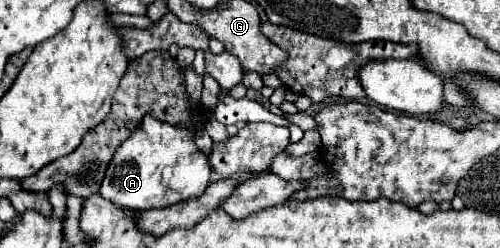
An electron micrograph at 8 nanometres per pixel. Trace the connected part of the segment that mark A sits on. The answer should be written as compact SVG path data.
M146 117L146 121L142 121L140 129L136 129L136 133L132 133L132 137L128 137L128 141L124 141L124 145L120 145L120 149L116 149L116 157L110 161L108 173L102 181L102 197L118 207L126 207L126 209L134 209L134 211L162 209L162 207L170 207L174 203L186 201L188 197L202 195L204 189L208 187L208 183L210 183L208 161L206 161L204 153L196 147L194 133L188 133L188 129L172 127L154 117Z

